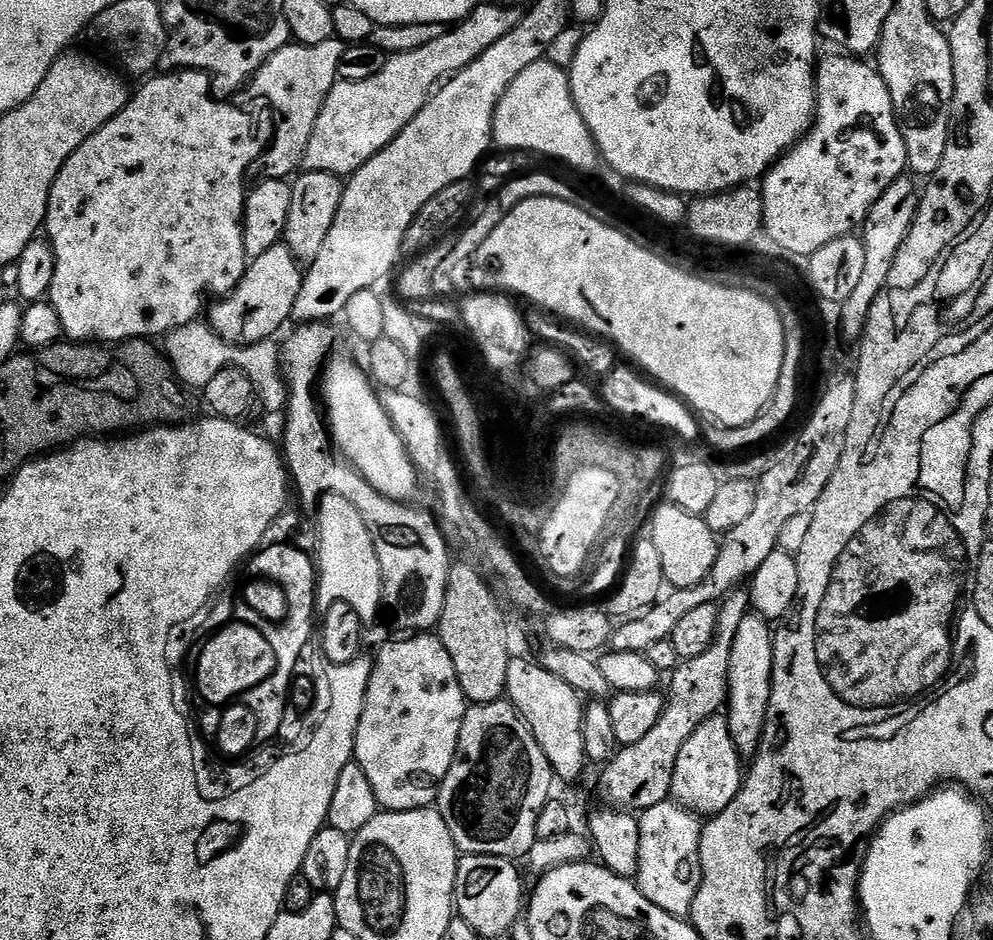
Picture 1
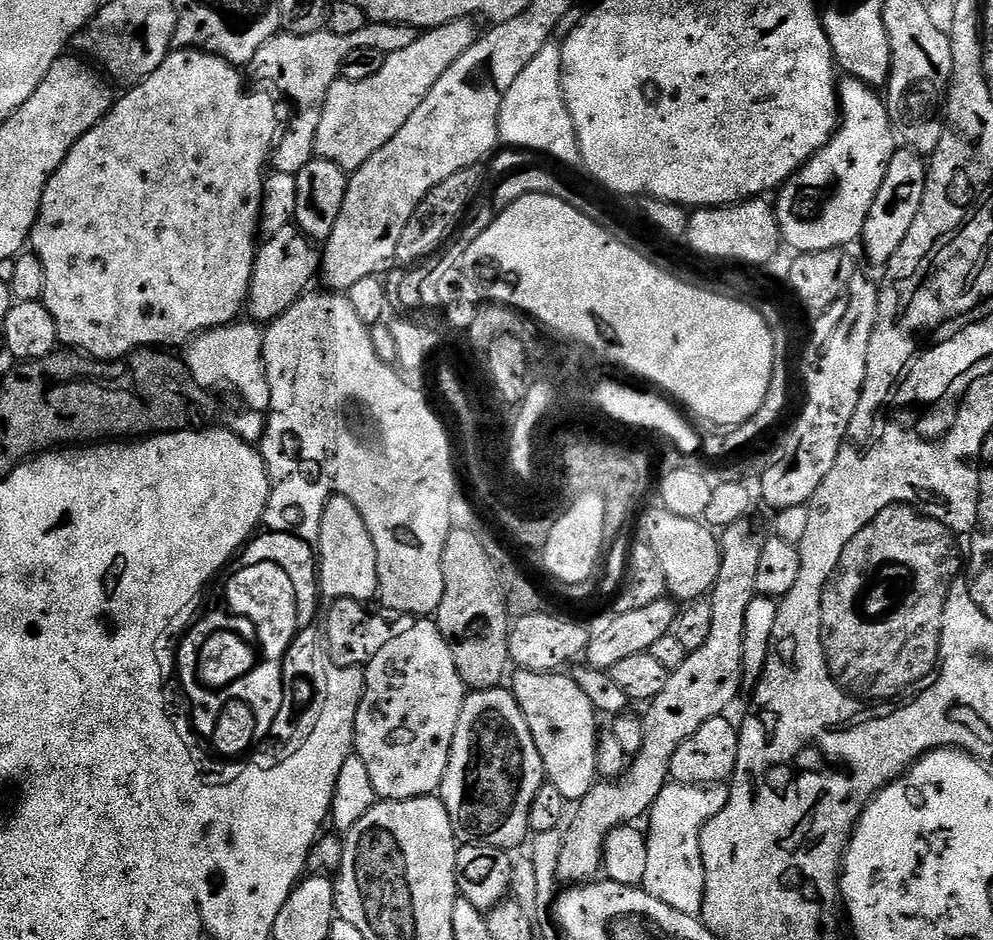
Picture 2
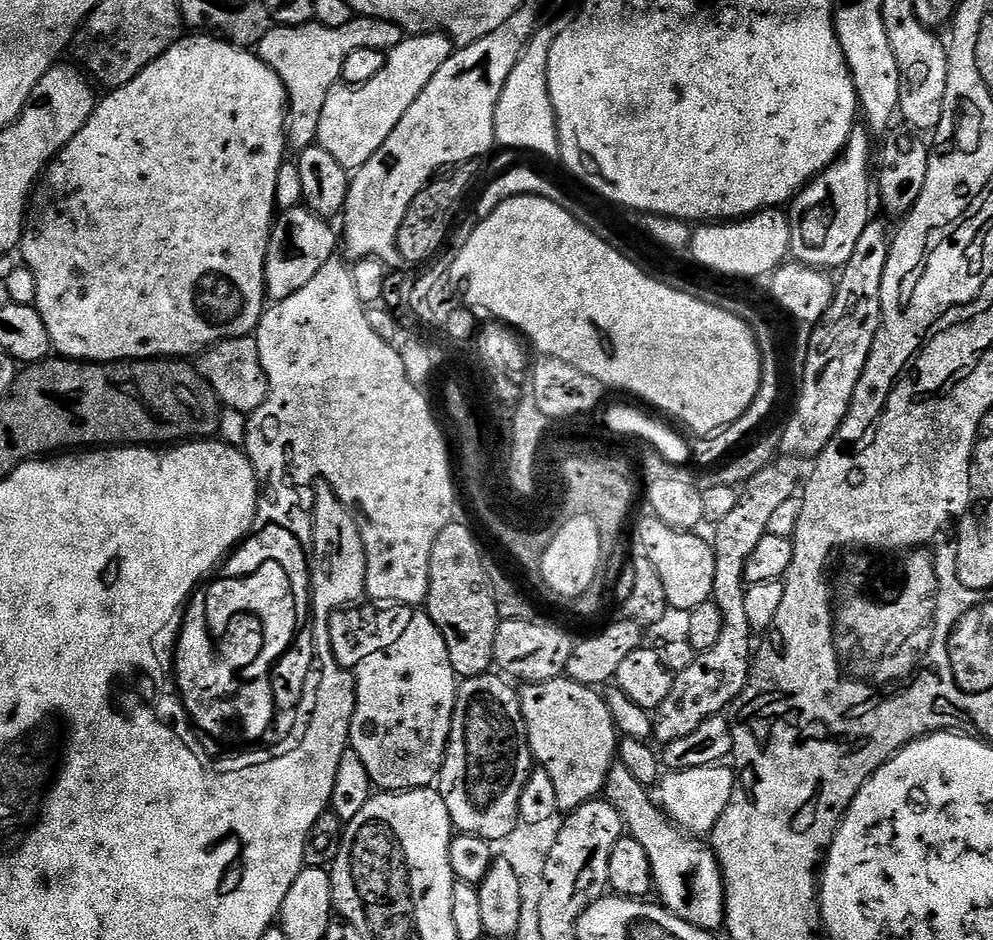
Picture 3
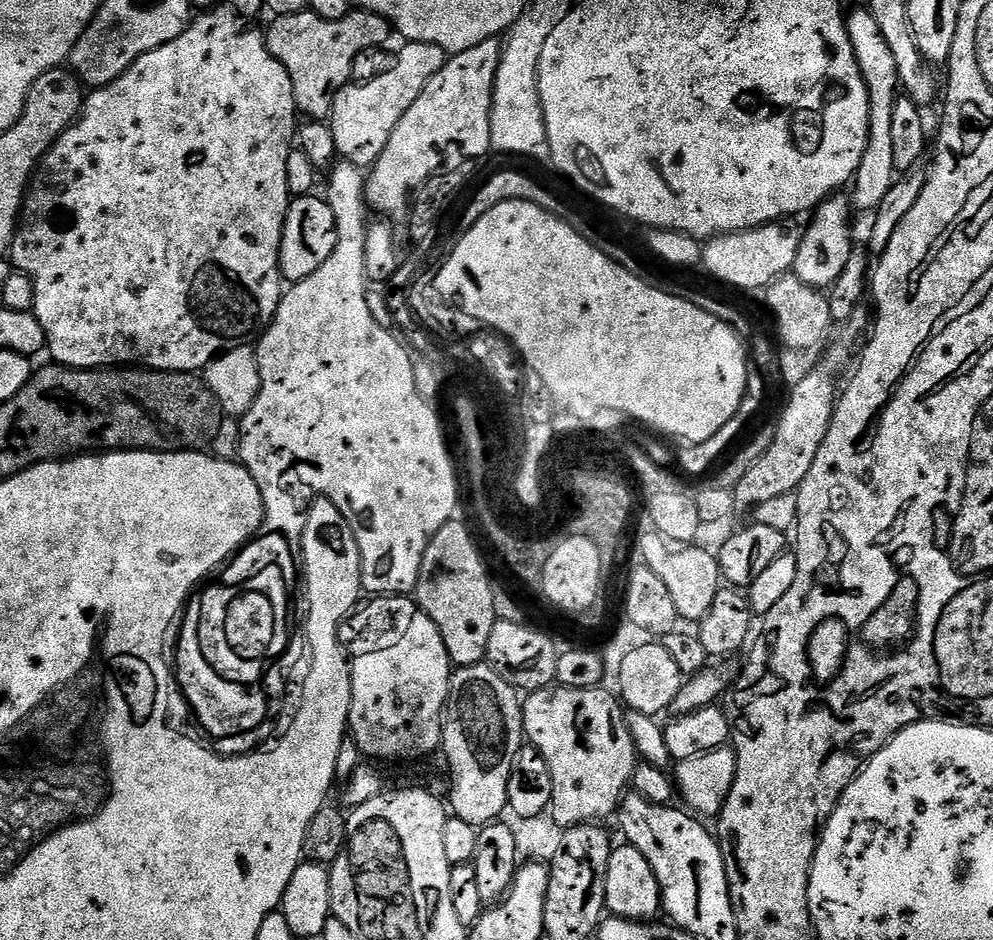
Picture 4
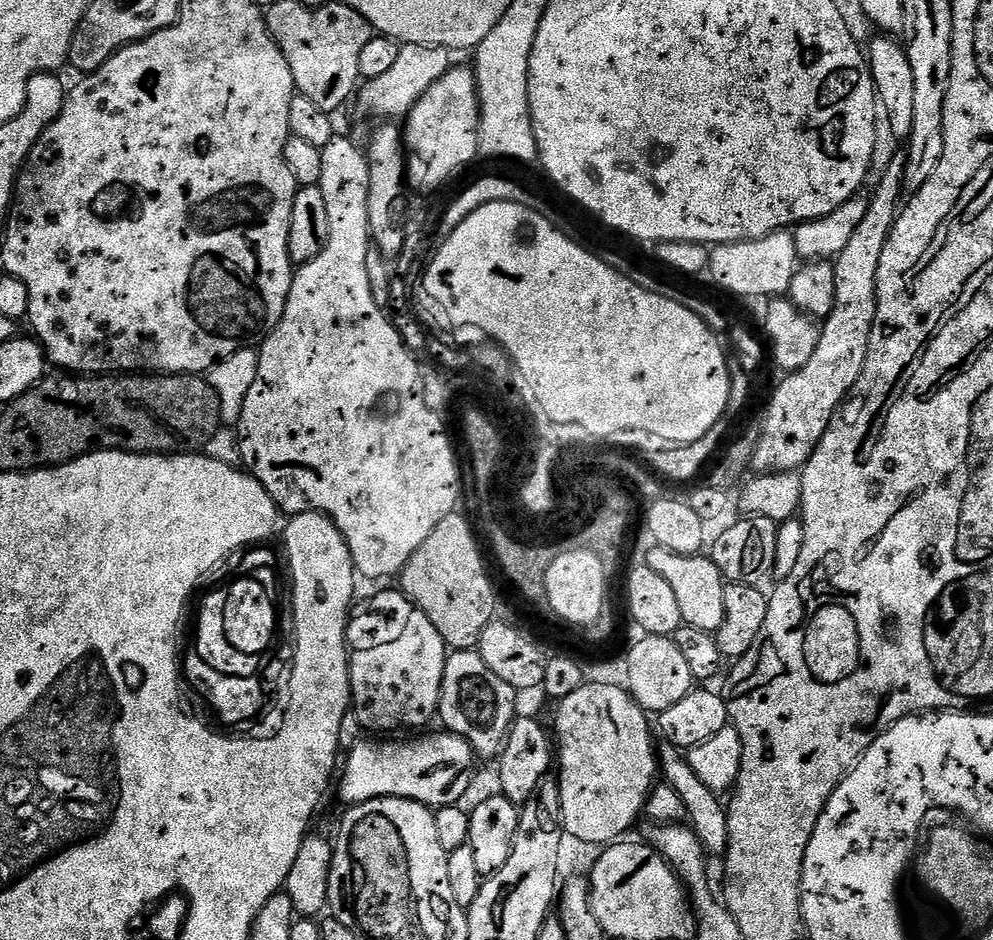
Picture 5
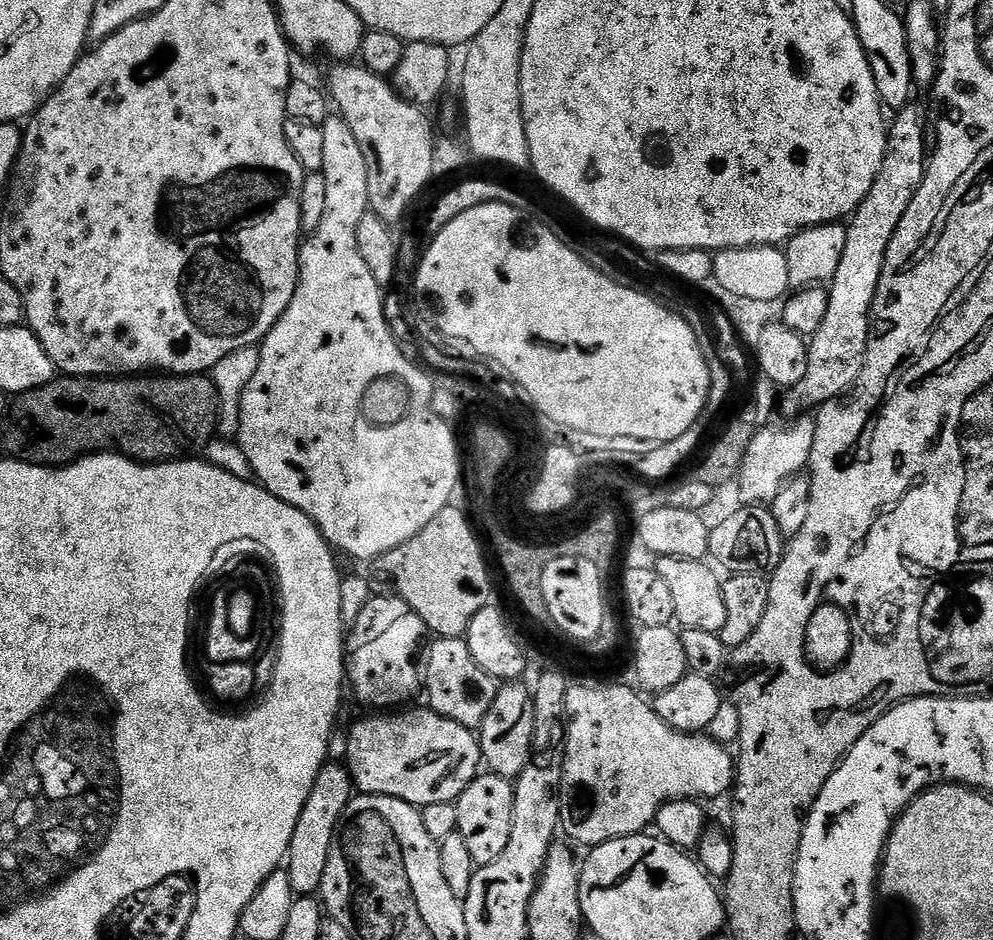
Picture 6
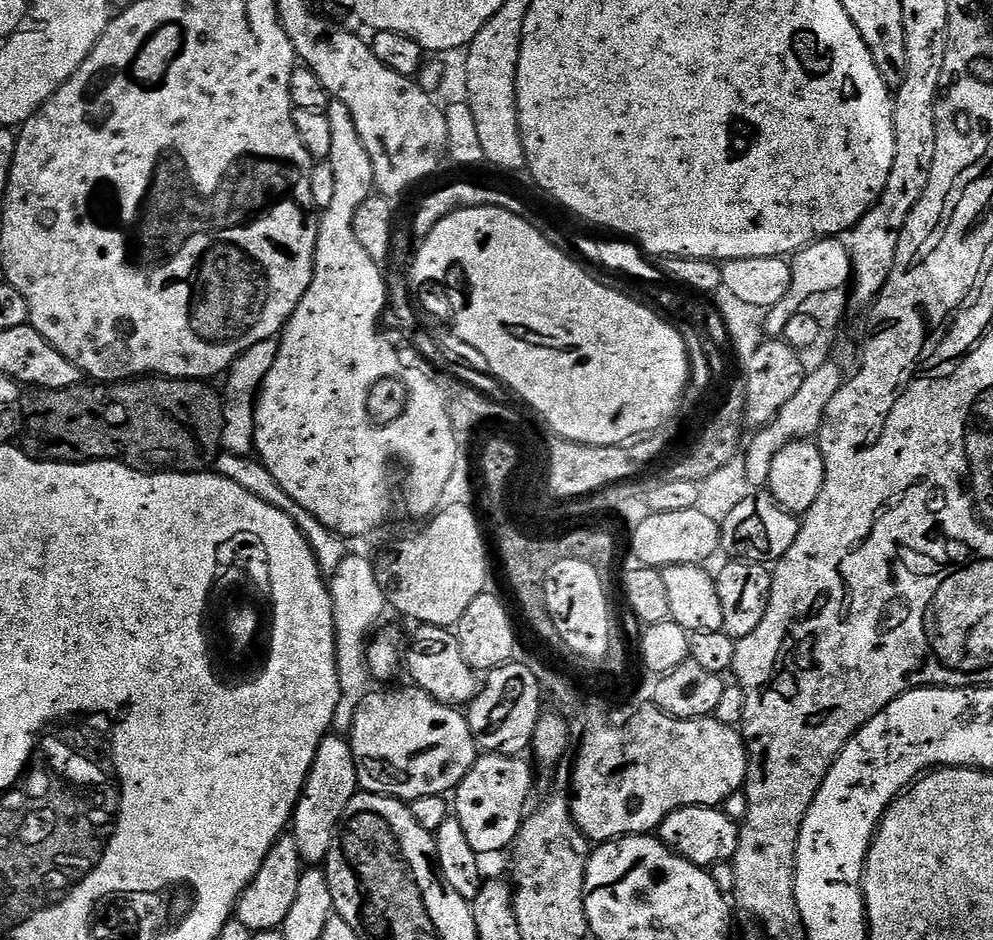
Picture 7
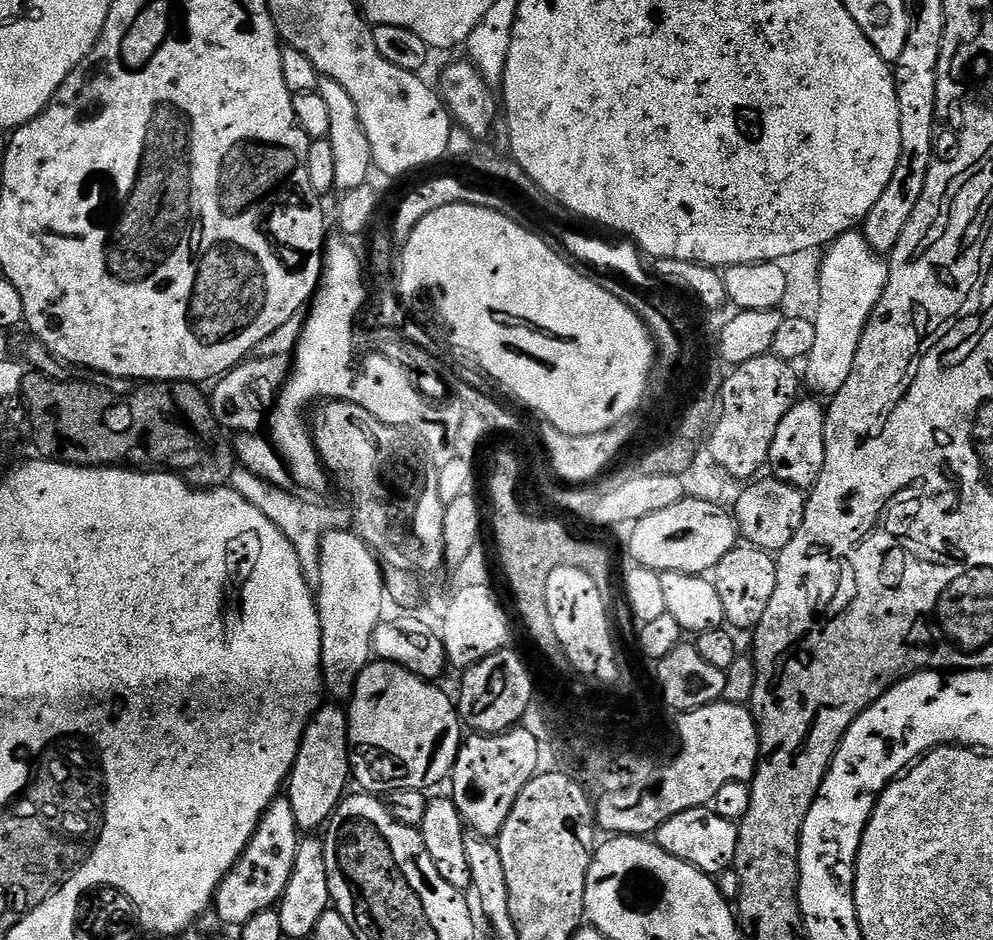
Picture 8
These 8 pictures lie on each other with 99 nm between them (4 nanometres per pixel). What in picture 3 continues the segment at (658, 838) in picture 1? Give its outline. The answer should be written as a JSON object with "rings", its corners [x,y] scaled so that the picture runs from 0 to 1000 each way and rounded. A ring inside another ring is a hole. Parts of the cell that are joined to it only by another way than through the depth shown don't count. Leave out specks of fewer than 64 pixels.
{"rings":[[[728,812],[715,815],[703,815],[695,819],[673,819],[663,831],[665,847],[663,854],[669,861],[673,871],[686,885],[698,890],[709,891],[717,884],[717,880],[727,870],[731,857],[735,853],[735,845],[739,845],[741,822]]]}

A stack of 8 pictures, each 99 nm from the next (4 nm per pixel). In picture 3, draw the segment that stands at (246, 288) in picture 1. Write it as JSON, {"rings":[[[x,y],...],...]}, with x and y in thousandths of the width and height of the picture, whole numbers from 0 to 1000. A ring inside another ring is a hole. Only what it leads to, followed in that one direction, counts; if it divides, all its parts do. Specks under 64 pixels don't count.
{"rings":[[[308,220],[288,221],[279,229],[274,240],[274,252],[268,266],[266,310],[271,320],[292,317],[328,283],[340,268],[340,247],[333,243],[331,235],[317,230]]]}

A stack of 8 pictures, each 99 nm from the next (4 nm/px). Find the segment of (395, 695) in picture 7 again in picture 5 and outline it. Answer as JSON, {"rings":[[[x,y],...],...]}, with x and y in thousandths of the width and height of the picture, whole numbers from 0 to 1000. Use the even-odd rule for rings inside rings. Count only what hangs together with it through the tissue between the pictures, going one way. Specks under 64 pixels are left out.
{"rings":[[[442,777],[436,783],[427,783],[431,781],[423,781],[420,787],[403,787],[407,785],[367,785],[364,786],[361,794],[356,794],[356,798],[349,801],[347,811],[344,813],[344,821],[346,817],[346,827],[342,830],[342,847],[347,851],[347,856],[353,857],[356,855],[368,855],[374,851],[382,851],[384,847],[396,847],[397,849],[405,849],[406,851],[416,851],[422,855],[428,855],[429,859],[442,862],[445,860],[454,860],[464,854],[463,850],[470,845],[475,838],[475,829],[479,826],[479,812],[481,812],[481,805],[478,800],[475,799],[475,795],[471,793],[470,787],[466,787],[463,783],[457,783],[450,777]]]}

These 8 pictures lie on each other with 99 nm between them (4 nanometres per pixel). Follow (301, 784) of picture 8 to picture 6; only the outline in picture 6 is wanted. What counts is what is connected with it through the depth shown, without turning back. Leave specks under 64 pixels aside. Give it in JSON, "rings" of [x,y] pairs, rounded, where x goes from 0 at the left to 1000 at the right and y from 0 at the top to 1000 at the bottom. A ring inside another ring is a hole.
{"rings":[[[342,811],[327,813],[325,819],[320,823],[320,828],[316,832],[316,840],[304,862],[304,870],[300,870],[300,879],[296,883],[296,891],[290,905],[288,927],[290,937],[294,940],[295,950],[306,955],[314,955],[317,954],[317,949],[319,952],[325,946],[326,932],[330,929],[330,915],[334,912],[336,895],[339,893],[340,882],[343,880],[342,867],[349,862],[350,854],[354,851],[354,843],[356,844],[356,831],[353,820]]]}

